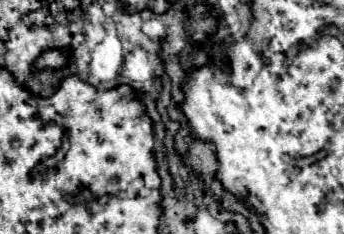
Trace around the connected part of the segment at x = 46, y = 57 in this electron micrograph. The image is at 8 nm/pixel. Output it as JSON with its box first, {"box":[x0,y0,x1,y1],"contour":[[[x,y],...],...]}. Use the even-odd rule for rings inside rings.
{"box":[35,50,67,70],"contour":[[[47,50],[47,54],[43,54],[43,58],[39,58],[35,66],[39,70],[41,68],[63,68],[65,62],[67,62],[67,54],[63,54],[63,50]]]}

